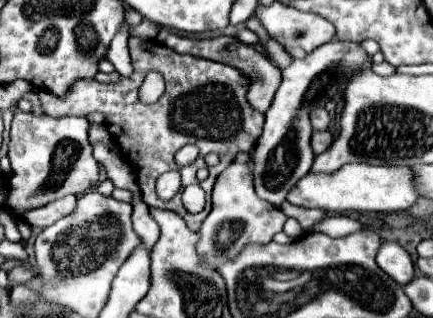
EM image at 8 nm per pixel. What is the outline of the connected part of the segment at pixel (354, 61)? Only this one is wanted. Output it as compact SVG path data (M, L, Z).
M343 41L325 43L317 47L313 53L309 53L305 59L291 59L291 63L283 71L285 81L281 81L281 87L275 93L275 103L271 103L269 111L265 113L267 121L263 127L263 135L259 137L257 147L253 151L255 191L261 199L279 207L285 201L289 187L293 187L297 179L311 171L315 159L309 147L309 135L313 131L309 123L311 107L323 107L335 93L339 93L345 87L349 75L355 69L365 67L367 63L369 57L359 45Z

